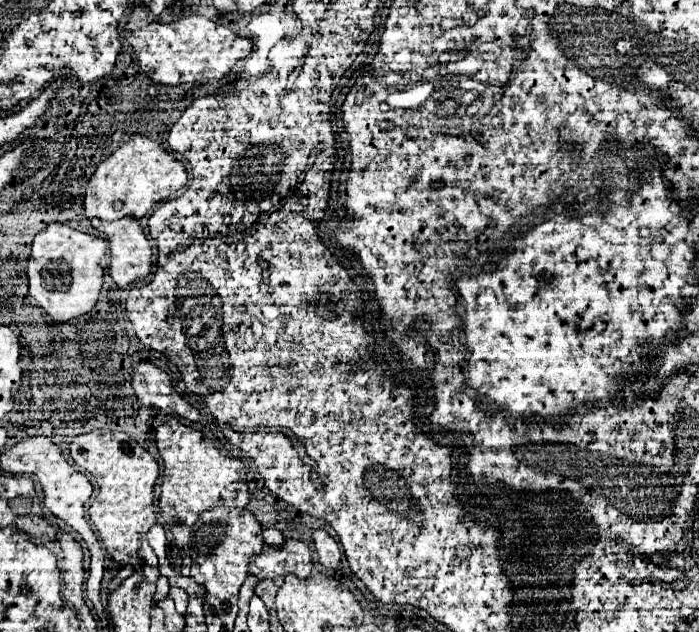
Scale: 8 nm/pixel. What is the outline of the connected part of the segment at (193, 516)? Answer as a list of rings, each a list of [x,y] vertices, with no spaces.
[[[173,417],[157,429],[155,443],[165,465],[165,477],[159,497],[161,517],[173,533],[175,545],[179,549],[189,543],[191,527],[197,523],[203,511],[217,505],[247,507],[249,491],[245,463],[241,459],[223,455],[201,431],[195,431]]]

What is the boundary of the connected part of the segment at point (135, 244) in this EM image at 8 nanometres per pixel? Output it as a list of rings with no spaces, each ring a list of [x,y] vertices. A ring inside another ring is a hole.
[[[123,217],[117,221],[101,221],[101,219],[91,219],[91,225],[105,237],[109,239],[109,251],[111,251],[111,263],[109,263],[109,275],[117,283],[119,289],[125,289],[127,285],[141,281],[143,277],[149,275],[151,271],[151,245],[143,235],[143,229],[139,227],[139,221],[133,217]]]

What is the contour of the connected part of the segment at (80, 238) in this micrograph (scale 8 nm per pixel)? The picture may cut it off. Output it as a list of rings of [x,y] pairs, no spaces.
[[[49,223],[33,239],[31,257],[25,273],[29,279],[29,295],[47,311],[57,323],[67,323],[73,317],[89,313],[99,297],[103,285],[103,267],[107,243],[99,237],[81,233],[61,223]]]

